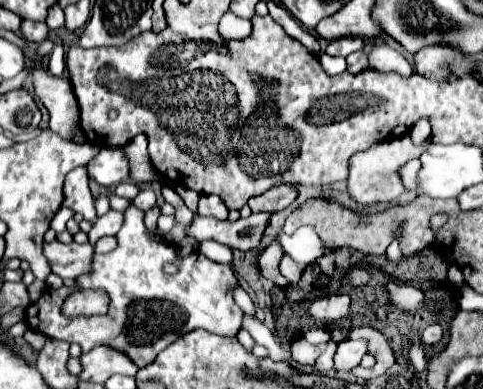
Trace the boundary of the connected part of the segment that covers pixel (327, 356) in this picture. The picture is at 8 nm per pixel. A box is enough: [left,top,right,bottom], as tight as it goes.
[315,340,338,373]

